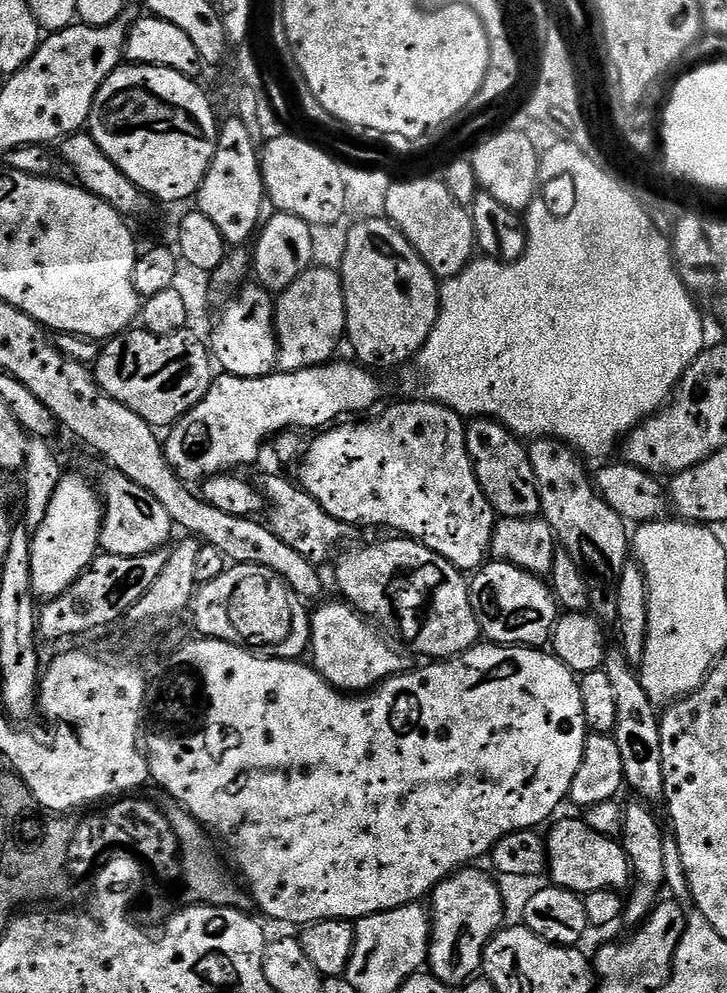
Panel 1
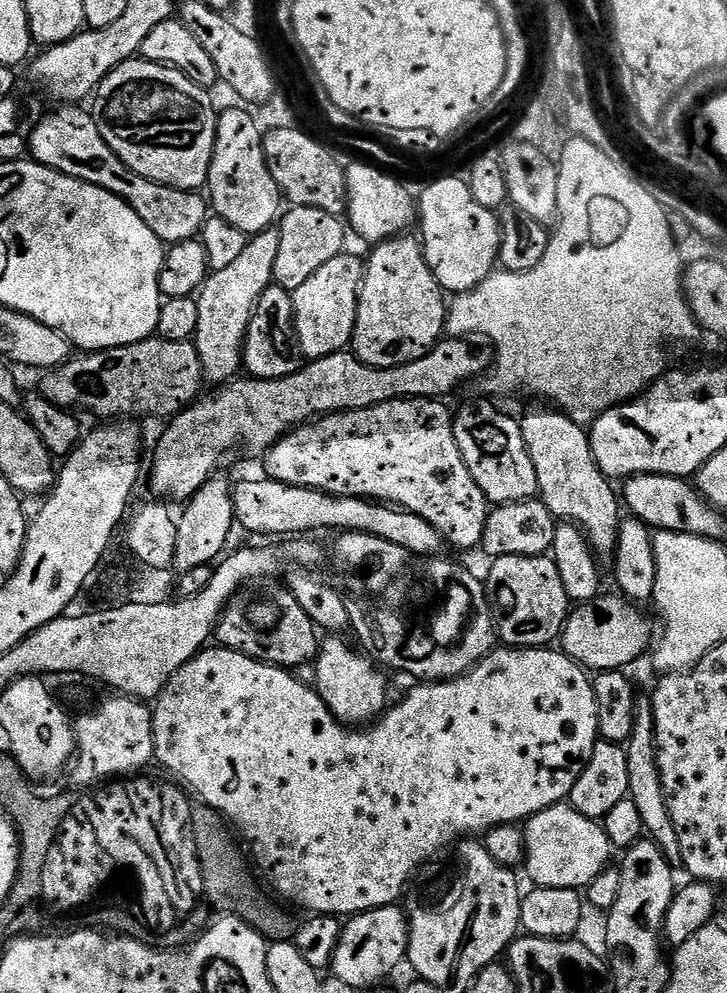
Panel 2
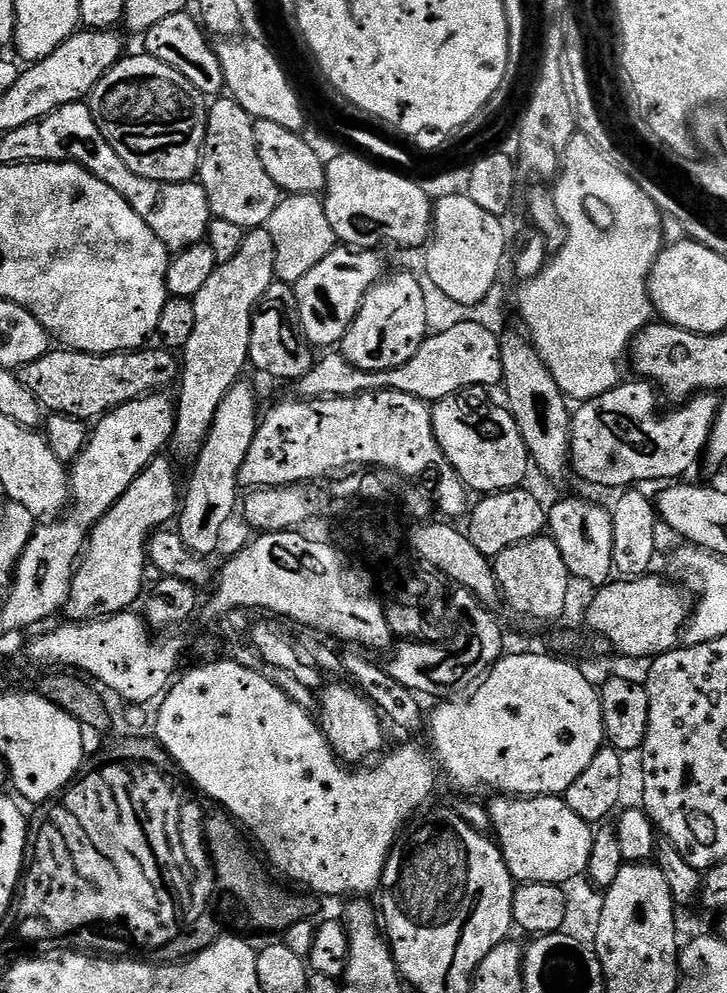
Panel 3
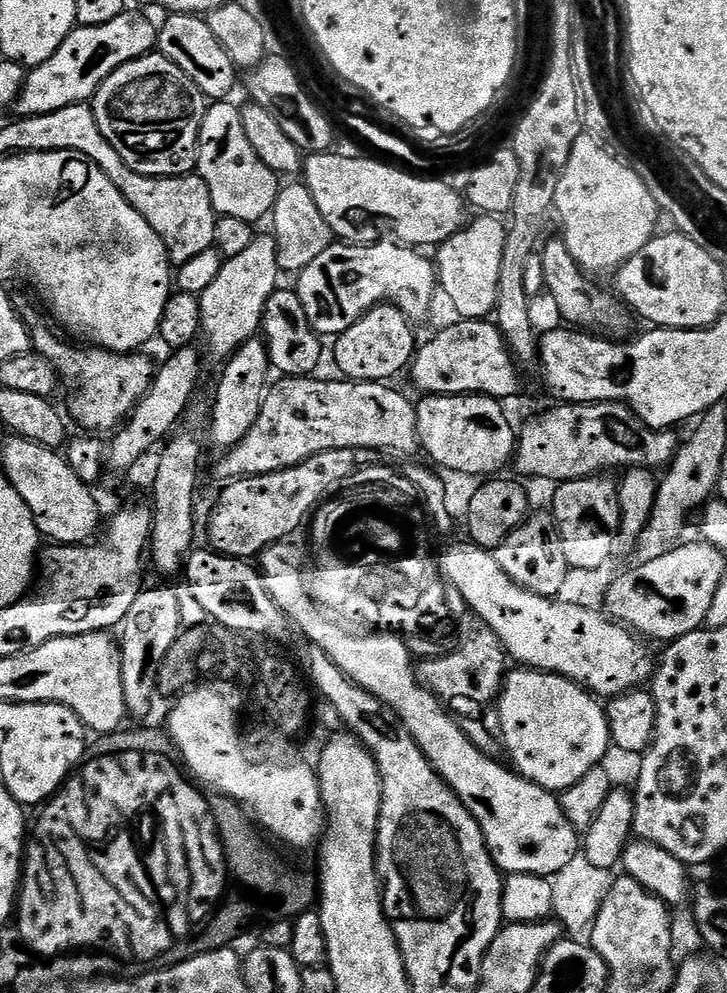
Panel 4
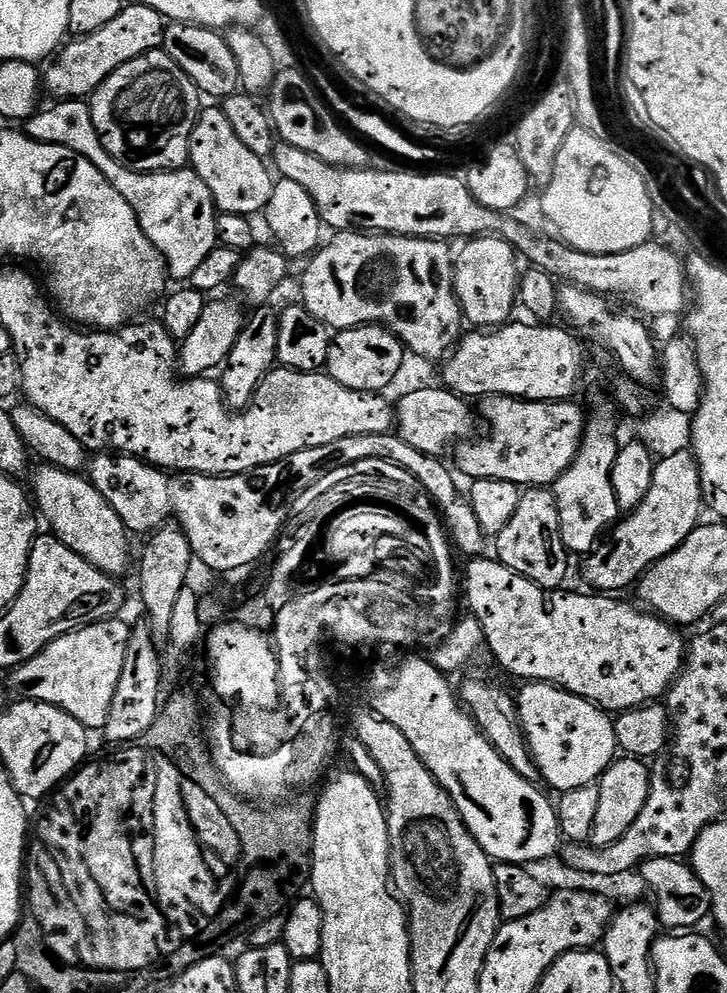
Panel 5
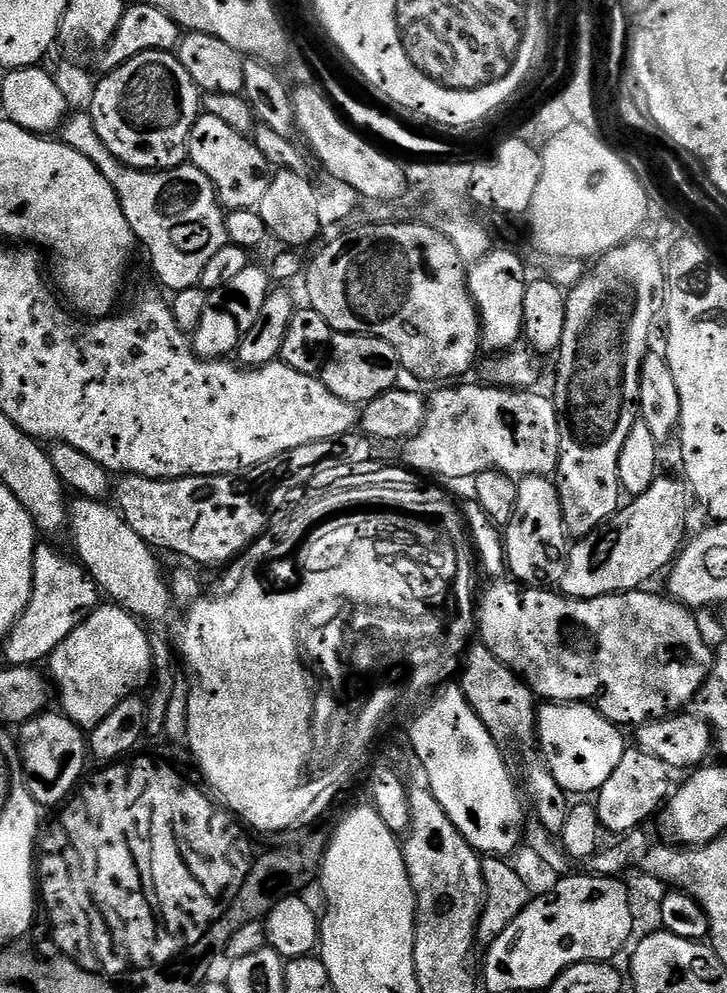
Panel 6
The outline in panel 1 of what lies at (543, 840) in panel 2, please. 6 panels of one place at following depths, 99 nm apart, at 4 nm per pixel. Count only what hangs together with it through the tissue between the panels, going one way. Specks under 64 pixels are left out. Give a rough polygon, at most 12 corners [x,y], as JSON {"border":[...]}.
{"border":[[583,819],[546,836],[555,887],[624,890],[633,879],[623,843]]}

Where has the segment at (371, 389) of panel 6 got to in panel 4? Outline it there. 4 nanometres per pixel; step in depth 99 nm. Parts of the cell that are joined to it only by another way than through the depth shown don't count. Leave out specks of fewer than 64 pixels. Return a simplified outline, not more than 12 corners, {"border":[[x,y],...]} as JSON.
{"border":[[377,304],[335,337],[339,375],[391,381],[411,365],[413,321]]}

